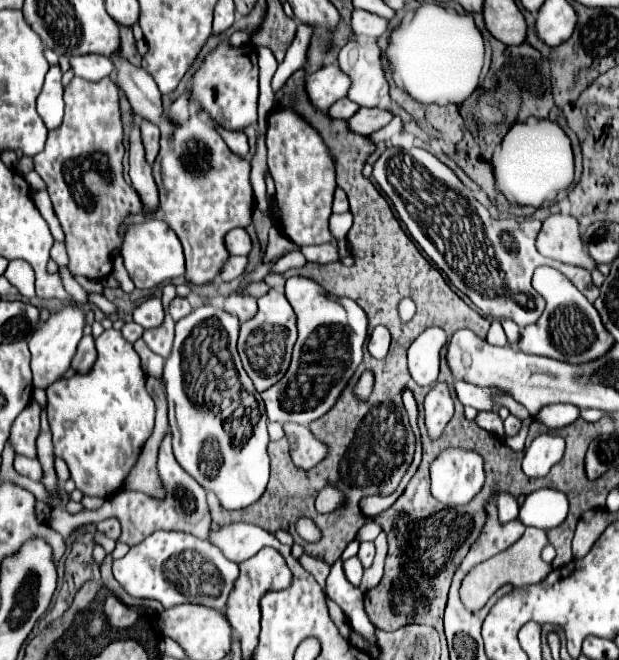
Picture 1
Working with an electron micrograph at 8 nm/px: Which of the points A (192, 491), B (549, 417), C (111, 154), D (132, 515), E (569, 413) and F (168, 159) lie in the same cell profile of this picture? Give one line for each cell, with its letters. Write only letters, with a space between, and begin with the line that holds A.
A D
B E
C
F

